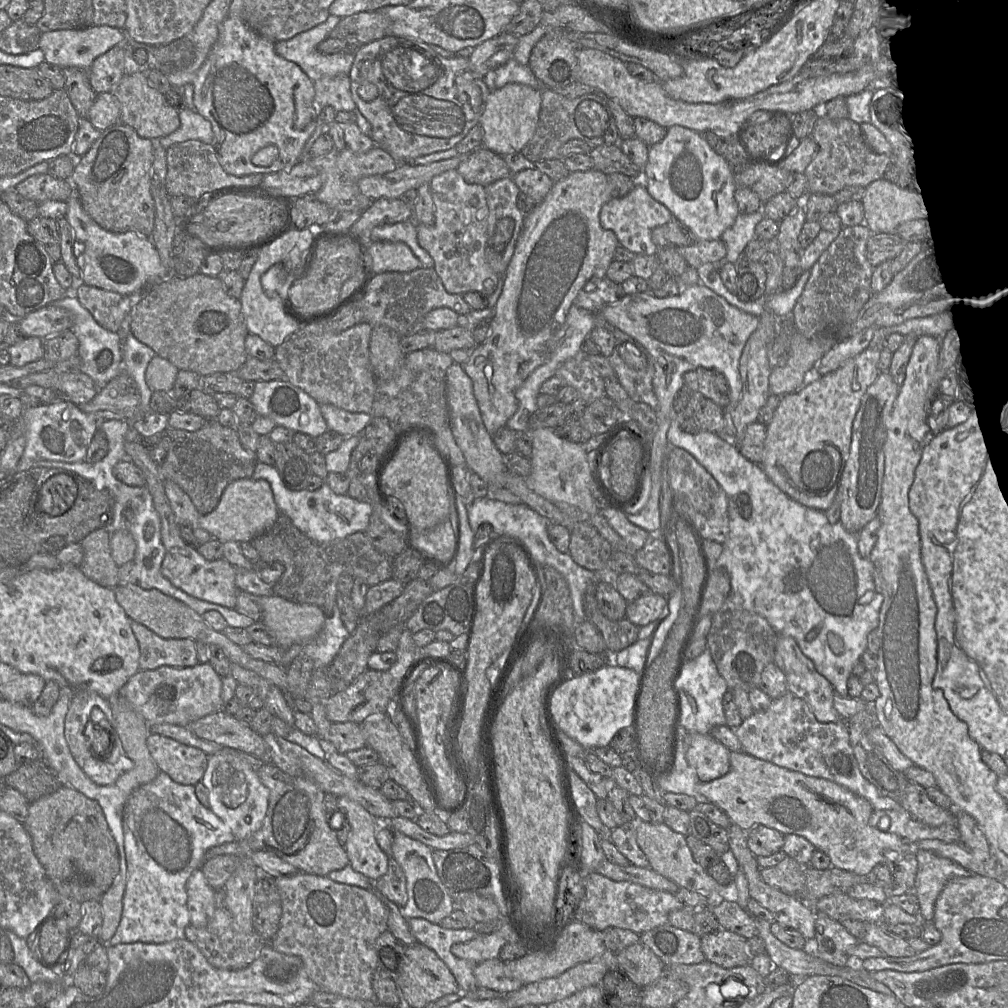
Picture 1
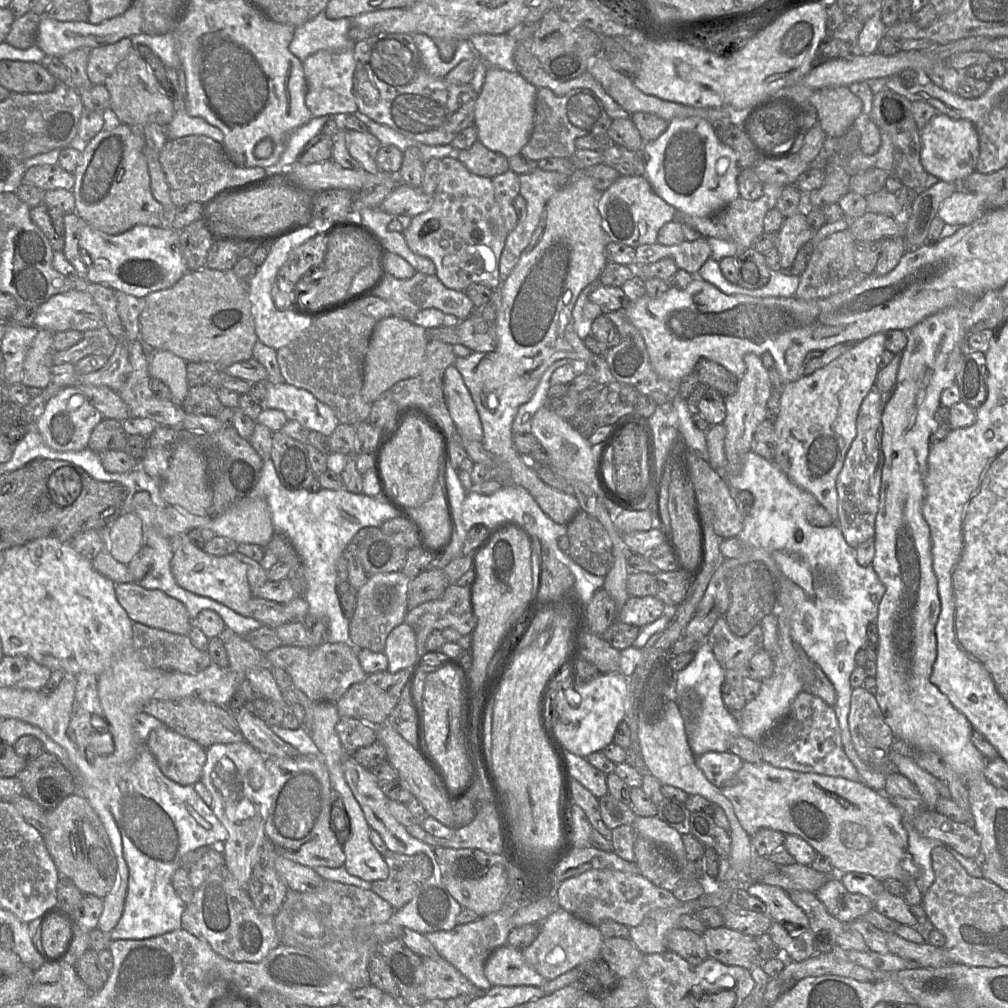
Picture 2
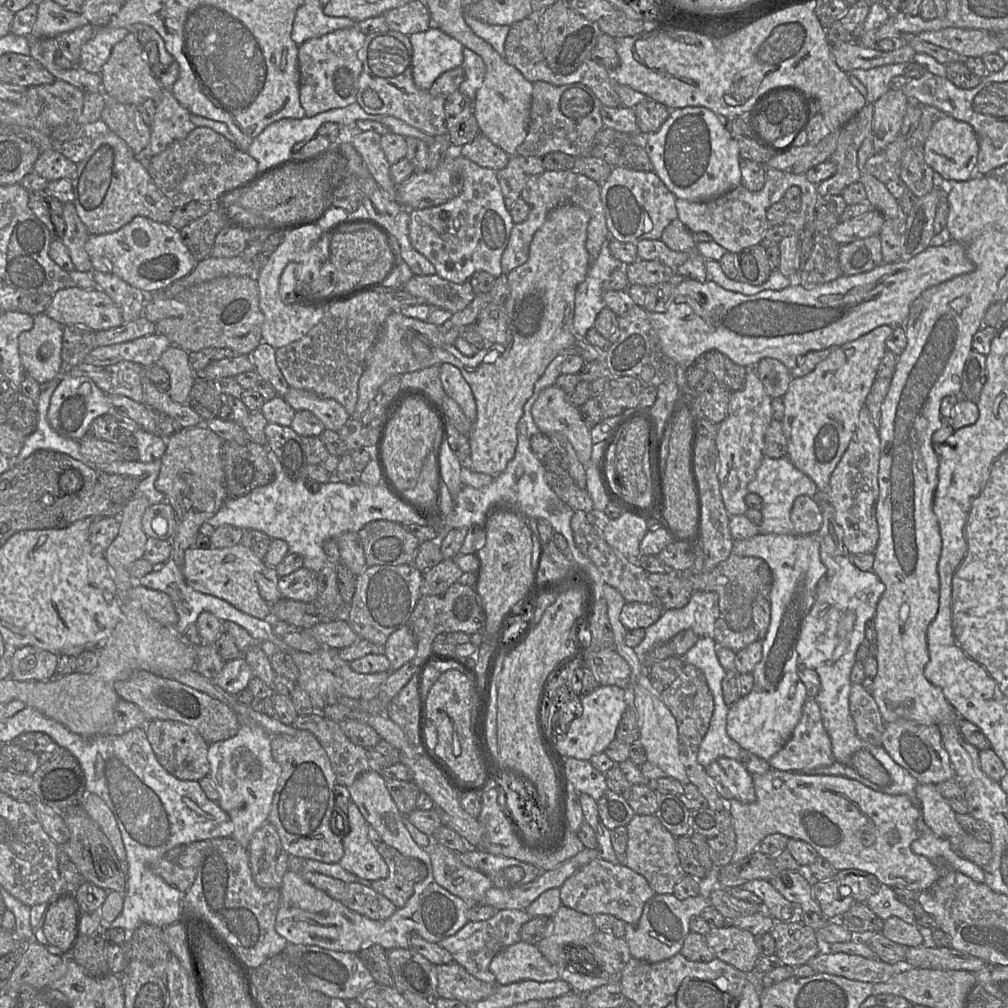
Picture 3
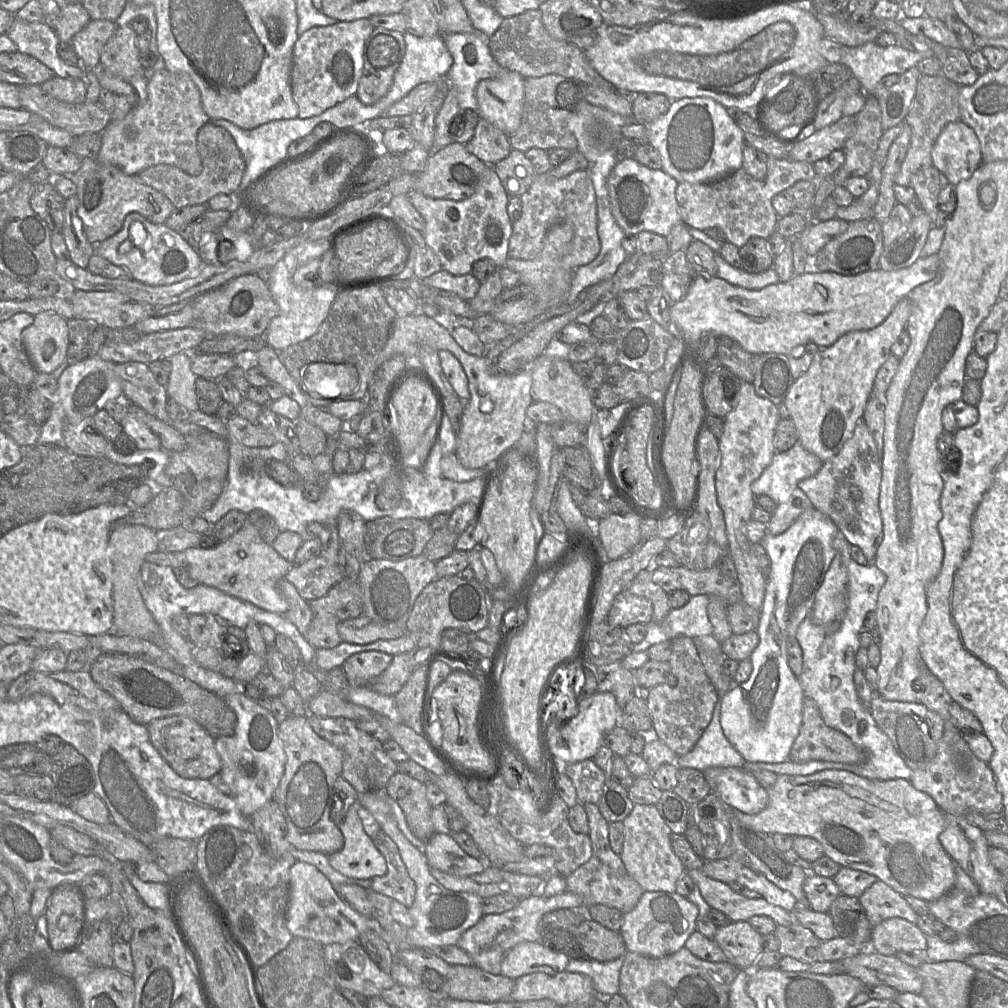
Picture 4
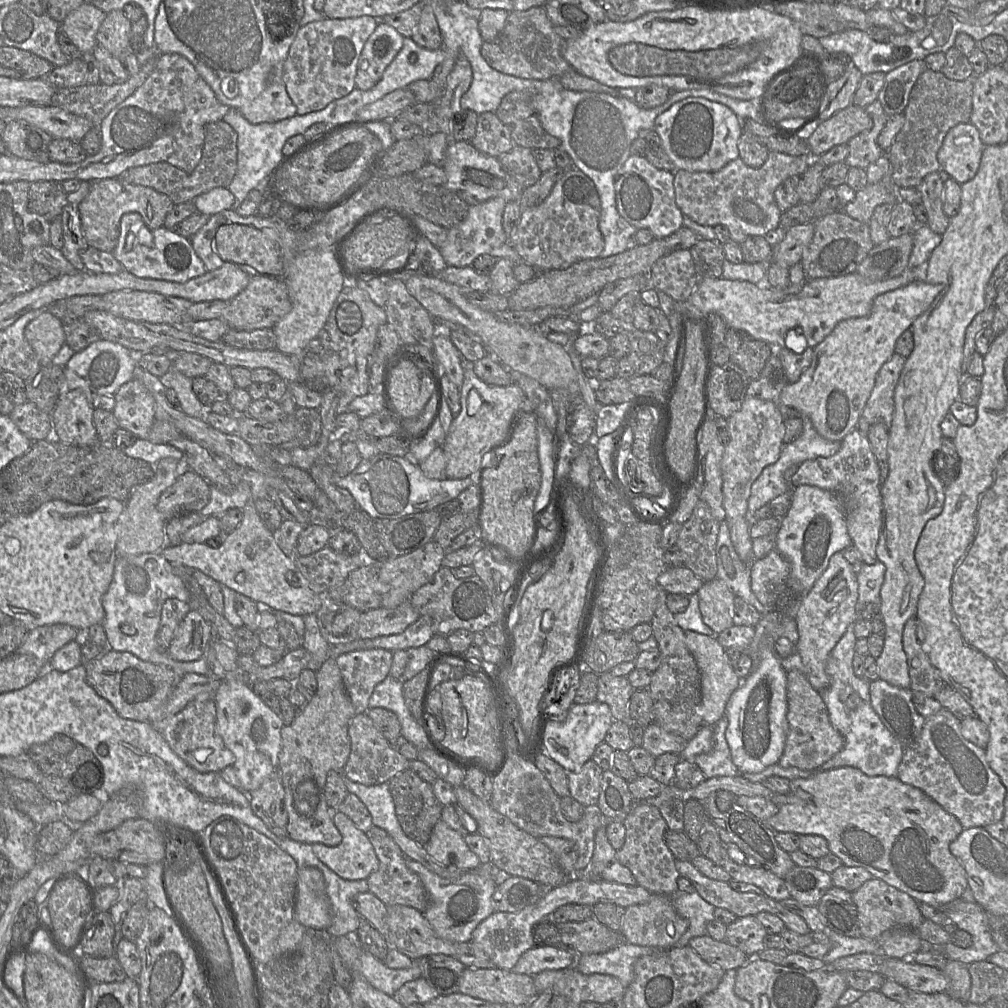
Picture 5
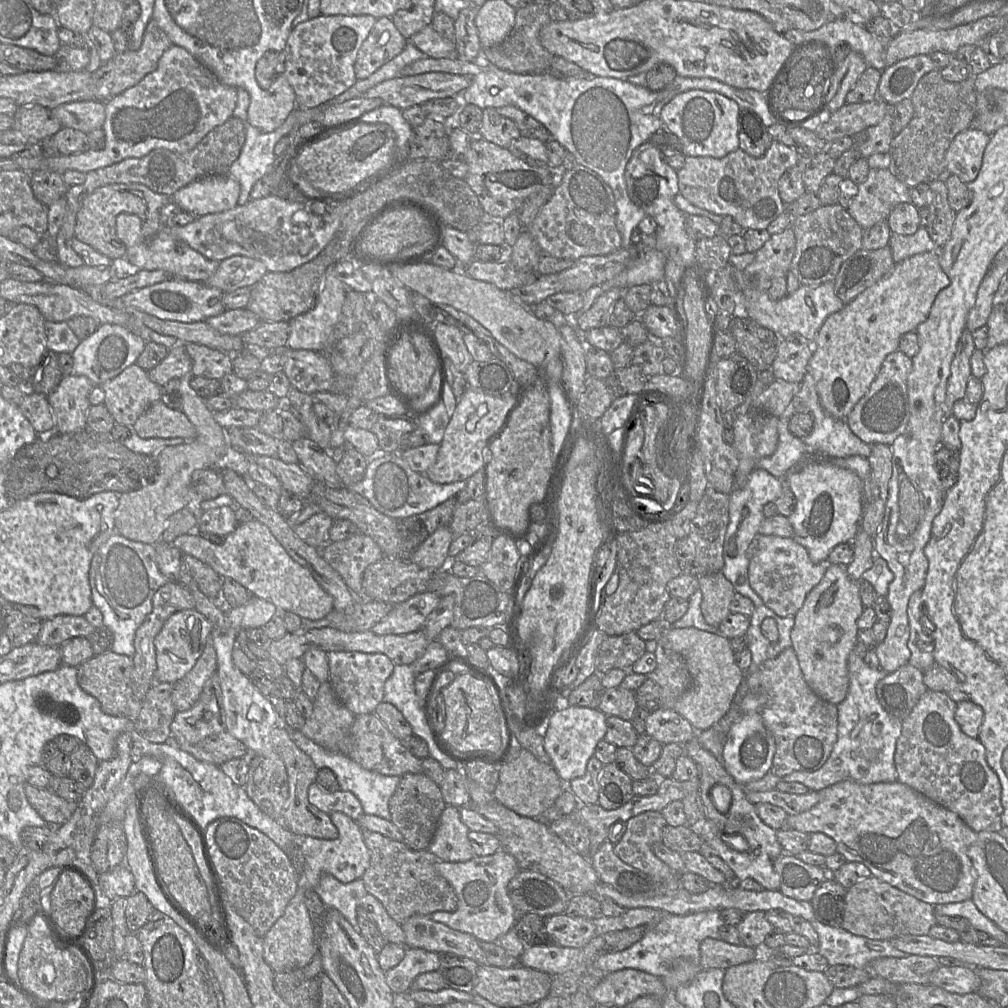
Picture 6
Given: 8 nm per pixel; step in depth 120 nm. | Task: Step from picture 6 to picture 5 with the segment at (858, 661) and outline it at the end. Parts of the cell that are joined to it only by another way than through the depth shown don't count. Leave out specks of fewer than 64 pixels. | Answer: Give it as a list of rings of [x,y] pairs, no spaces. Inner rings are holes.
[[[855,622],[848,626],[845,634],[831,651],[826,663],[826,672],[830,684],[826,690],[820,693],[827,706],[831,724],[844,738],[844,746],[841,751],[815,771],[801,770],[796,767],[783,768],[778,764],[773,764],[759,773],[741,774],[744,778],[751,782],[763,783],[771,776],[779,776],[791,781],[839,767],[857,768],[871,777],[897,777],[904,748],[886,728],[873,709],[870,698],[870,681],[866,678],[857,677],[854,673],[853,659],[857,641],[854,626]]]

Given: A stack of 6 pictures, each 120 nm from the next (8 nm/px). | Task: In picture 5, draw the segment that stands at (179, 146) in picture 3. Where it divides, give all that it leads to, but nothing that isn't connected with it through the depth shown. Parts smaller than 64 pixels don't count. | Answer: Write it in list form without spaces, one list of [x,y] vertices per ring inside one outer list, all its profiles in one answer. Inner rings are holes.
[[[225,121],[208,123],[204,129],[204,144],[201,159],[196,168],[188,173],[167,162],[157,162],[126,170],[117,179],[135,185],[150,187],[168,196],[175,204],[192,202],[197,196],[217,187],[231,184],[237,171],[237,134]]]

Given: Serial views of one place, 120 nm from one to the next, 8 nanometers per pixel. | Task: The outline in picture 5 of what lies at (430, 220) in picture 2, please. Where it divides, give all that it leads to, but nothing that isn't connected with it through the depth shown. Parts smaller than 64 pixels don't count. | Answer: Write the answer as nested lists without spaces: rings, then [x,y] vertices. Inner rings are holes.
[[[496,197],[480,204],[470,205],[466,218],[460,224],[448,229],[446,240],[439,247],[447,266],[472,266],[479,255],[490,254],[492,249],[508,242],[502,224],[506,203],[503,198]]]

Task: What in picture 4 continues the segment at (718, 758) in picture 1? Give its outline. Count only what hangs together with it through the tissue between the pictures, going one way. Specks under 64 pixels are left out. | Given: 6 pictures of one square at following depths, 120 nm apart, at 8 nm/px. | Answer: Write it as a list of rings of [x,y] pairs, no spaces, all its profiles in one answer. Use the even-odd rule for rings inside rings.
[[[736,767],[719,770],[716,794],[727,805],[745,814],[757,814],[769,804],[769,795],[752,773]]]

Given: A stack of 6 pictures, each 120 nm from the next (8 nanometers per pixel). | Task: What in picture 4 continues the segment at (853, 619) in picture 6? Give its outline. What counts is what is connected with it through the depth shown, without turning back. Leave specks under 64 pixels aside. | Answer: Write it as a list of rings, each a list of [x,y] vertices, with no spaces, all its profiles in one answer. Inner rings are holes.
[[[838,530],[832,540],[835,556],[816,593],[810,617],[824,628],[839,628],[848,607],[848,569],[851,544]]]

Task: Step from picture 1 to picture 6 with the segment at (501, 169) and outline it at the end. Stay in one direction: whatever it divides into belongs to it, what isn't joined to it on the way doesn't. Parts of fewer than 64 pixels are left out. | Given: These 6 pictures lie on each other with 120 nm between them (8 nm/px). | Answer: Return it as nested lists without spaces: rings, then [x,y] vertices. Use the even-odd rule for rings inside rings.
[[[485,108],[477,137],[507,148],[513,140],[521,137],[521,133],[515,122],[500,115],[496,108]]]

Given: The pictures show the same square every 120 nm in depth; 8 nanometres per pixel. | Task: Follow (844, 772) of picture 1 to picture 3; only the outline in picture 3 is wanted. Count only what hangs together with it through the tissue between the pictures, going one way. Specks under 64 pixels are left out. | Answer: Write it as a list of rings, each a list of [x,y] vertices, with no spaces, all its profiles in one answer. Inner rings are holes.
[[[808,698],[803,706],[801,718],[791,737],[780,751],[767,760],[772,769],[807,773],[815,768],[829,766],[835,762],[831,739],[824,728],[821,711],[813,698]]]

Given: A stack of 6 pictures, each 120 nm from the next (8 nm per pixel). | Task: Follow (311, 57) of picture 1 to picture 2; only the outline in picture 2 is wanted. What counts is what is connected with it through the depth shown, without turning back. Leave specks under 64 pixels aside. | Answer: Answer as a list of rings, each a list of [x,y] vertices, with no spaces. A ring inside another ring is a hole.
[[[323,11],[312,20],[295,27],[289,44],[290,52],[303,62],[319,50],[354,51],[356,43],[348,36],[351,27],[352,18],[330,20]]]

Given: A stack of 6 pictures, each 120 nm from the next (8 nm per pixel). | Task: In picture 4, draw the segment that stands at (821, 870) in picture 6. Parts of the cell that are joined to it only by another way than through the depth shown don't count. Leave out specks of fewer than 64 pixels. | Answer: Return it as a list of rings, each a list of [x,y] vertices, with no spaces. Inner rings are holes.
[[[808,873],[803,884],[803,891],[810,909],[828,913],[832,902],[841,894],[832,878]]]

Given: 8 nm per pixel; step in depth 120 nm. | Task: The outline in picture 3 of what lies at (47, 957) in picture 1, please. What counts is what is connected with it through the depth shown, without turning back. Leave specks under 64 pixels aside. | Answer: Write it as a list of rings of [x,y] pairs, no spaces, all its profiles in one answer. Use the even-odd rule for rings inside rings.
[[[63,898],[52,904],[47,910],[43,932],[48,945],[51,947],[50,952],[63,955],[68,950],[75,936],[77,907],[76,898]]]

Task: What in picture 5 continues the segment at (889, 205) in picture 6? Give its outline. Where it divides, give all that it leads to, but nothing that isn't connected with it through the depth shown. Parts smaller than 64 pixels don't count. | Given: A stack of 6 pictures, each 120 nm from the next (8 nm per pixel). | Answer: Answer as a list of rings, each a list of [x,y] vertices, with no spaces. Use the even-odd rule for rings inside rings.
[[[880,182],[867,184],[856,192],[855,199],[841,208],[844,213],[862,223],[869,224],[877,206],[889,201],[889,191]]]

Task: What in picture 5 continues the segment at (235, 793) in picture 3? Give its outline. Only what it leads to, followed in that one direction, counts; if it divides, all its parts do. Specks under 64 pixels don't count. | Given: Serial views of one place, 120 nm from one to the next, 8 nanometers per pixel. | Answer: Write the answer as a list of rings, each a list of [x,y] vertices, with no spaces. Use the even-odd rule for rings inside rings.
[[[224,677],[220,681],[213,700],[218,733],[235,756],[232,766],[237,775],[239,789],[248,794],[258,789],[278,770],[281,729],[284,723],[245,683],[234,677]]]

